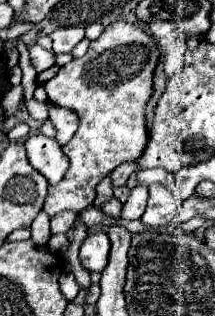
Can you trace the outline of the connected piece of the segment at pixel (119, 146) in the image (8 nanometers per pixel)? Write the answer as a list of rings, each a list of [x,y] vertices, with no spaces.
[[[123,19],[109,23],[101,37],[91,41],[81,59],[63,65],[59,73],[49,79],[43,89],[47,99],[77,113],[79,129],[63,147],[71,165],[65,177],[49,187],[45,197],[45,213],[57,215],[61,211],[81,213],[93,205],[95,187],[101,179],[113,173],[121,163],[135,161],[147,145],[145,107],[153,95],[153,73],[161,61],[161,51],[151,35],[141,27]]]

